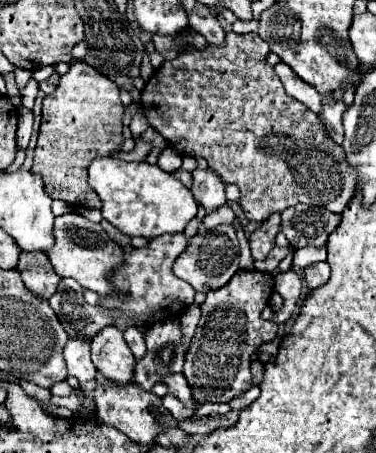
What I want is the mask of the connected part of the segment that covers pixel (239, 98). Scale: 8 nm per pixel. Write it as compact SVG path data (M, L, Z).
M229 31L223 47L209 45L203 51L189 49L187 55L165 61L141 91L143 115L177 153L203 157L225 183L239 185L239 203L249 221L265 221L273 213L281 213L297 203L341 213L355 191L357 173L347 165L343 147L329 141L317 115L285 93L281 81L273 75L273 69L265 65L267 53L269 45L259 33L239 35Z

